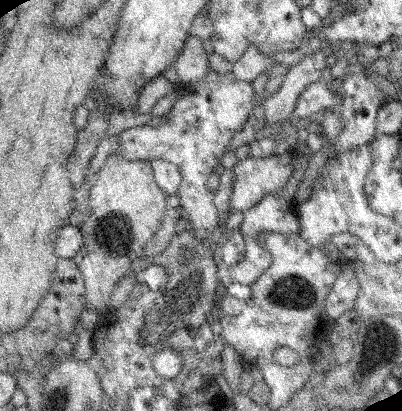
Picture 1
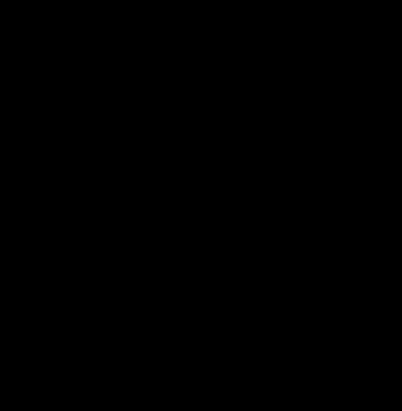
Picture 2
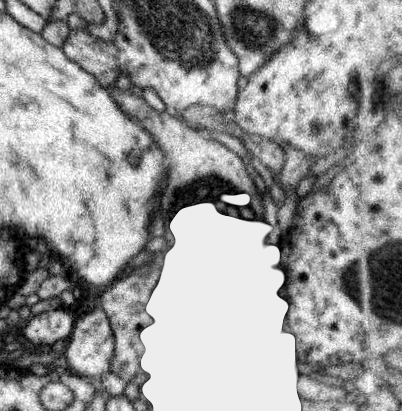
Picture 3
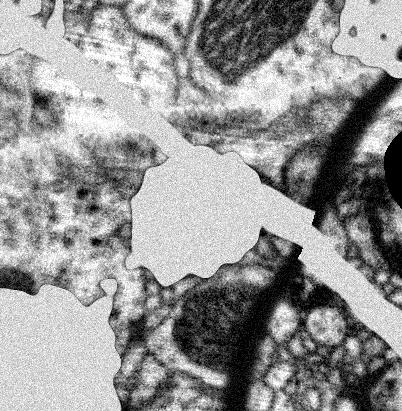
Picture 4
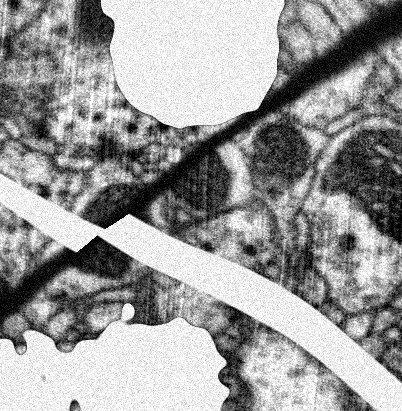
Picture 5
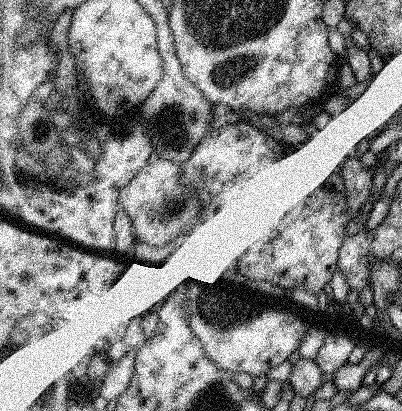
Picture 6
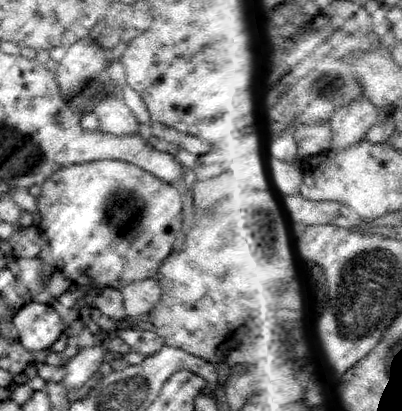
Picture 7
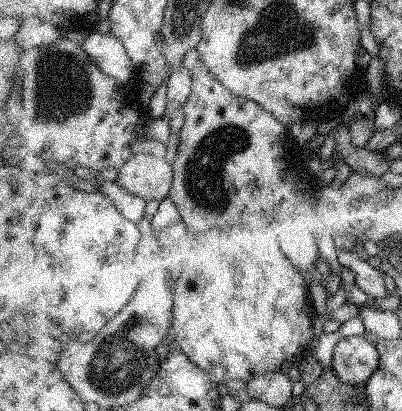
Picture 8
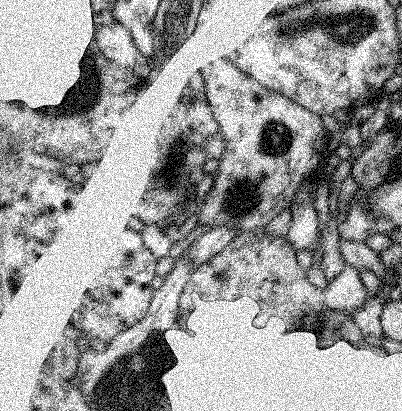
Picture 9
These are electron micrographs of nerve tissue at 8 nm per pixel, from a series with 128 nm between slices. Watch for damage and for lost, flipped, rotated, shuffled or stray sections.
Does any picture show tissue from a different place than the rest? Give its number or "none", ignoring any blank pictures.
1

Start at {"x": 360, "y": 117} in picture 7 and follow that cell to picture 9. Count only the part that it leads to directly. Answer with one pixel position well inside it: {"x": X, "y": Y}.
{"x": 118, "y": 44}

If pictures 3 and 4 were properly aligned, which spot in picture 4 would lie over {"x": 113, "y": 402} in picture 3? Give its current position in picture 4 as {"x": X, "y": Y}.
{"x": 263, "y": 401}

